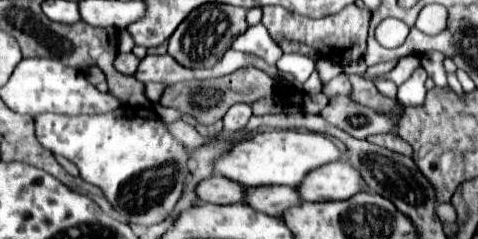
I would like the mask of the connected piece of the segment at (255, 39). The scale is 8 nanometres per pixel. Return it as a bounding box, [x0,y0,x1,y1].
[232,23,282,67]

